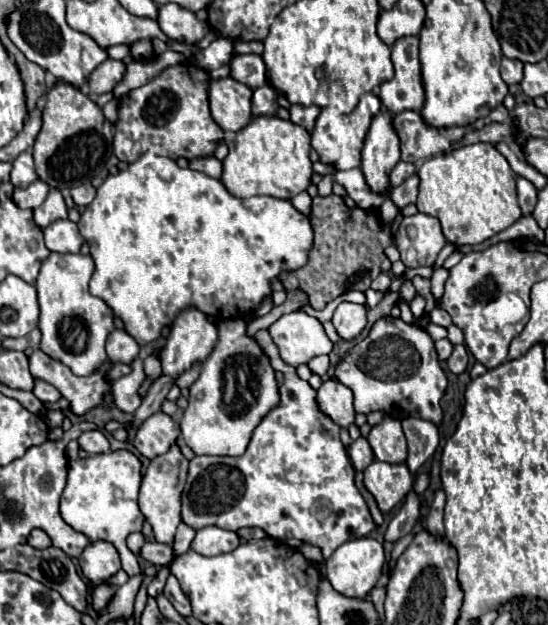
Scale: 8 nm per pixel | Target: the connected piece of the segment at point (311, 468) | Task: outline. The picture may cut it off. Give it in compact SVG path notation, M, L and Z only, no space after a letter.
M261 330L255 334L255 338L265 350L265 354L269 356L271 366L275 370L283 370L285 374L285 382L279 388L281 402L255 428L245 454L237 458L195 456L189 462L189 476L183 490L181 518L193 530L199 530L205 526L219 526L219 528L237 532L239 528L257 526L257 528L263 528L273 538L281 538L281 540L297 538L297 540L321 546L323 556L329 558L333 550L339 548L343 542L351 538L367 536L375 528L375 522L371 518L367 502L363 500L361 492L355 486L355 470L351 466L345 446L339 440L339 426L335 426L335 422L331 422L331 418L327 418L327 414L319 410L319 404L315 400L317 392L309 386L309 382L297 376L293 366L287 366L279 358L279 350L275 342L271 340L269 332Z

